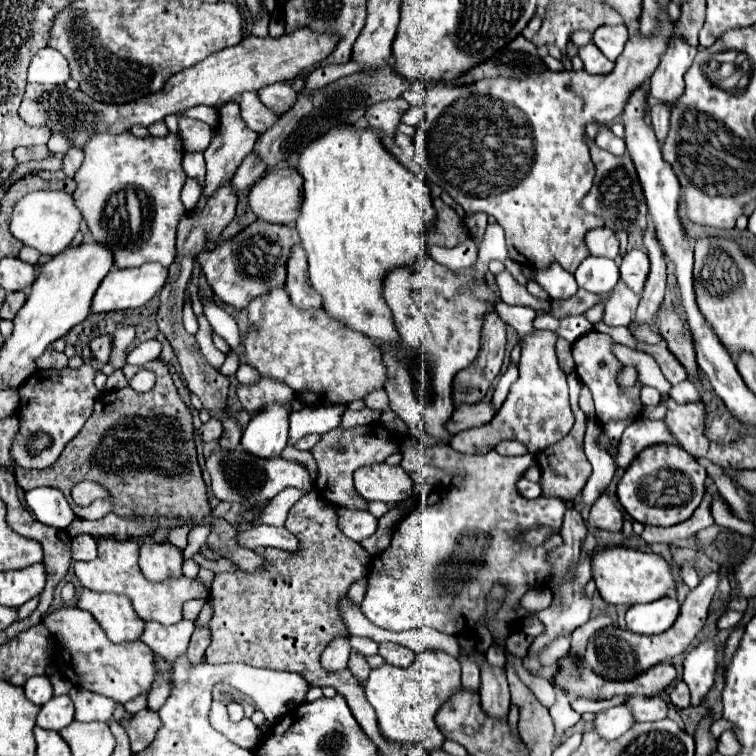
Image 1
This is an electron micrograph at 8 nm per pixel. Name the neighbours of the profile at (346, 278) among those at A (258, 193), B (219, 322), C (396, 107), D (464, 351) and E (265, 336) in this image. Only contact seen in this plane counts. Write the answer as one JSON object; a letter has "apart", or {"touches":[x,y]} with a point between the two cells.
{"A":{"touches":[302,196]},"B":"apart","C":{"touches":[373,130]},"D":{"touches":[387,302]},"E":{"touches":[349,327]}}

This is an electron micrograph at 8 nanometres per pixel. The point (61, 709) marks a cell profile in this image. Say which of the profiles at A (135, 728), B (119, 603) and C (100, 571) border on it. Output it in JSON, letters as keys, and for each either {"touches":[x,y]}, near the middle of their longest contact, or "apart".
{"A":"apart","B":"apart","C":"apart"}

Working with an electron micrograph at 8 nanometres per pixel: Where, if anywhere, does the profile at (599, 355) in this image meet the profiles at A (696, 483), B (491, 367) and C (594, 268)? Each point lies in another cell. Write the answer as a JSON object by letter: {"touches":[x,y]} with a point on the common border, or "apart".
{"A":"apart","B":"apart","C":"apart"}

